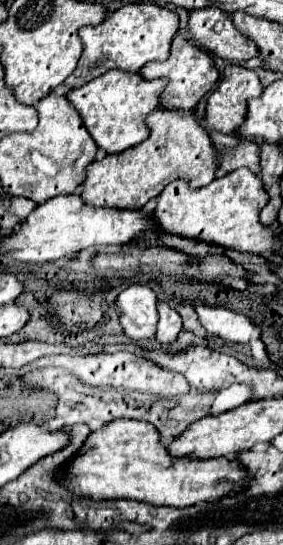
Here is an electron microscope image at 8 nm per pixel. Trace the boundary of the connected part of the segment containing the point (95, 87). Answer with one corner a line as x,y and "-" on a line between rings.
106,71
104,75
92,79
90,83
68,91
66,99
74,105
80,113
88,133
96,141
98,149
104,153
122,153
128,147
142,143
148,137
148,129
144,119
150,111
158,105
158,95
164,91
168,81
154,79
146,81
138,73
124,73
124,71

